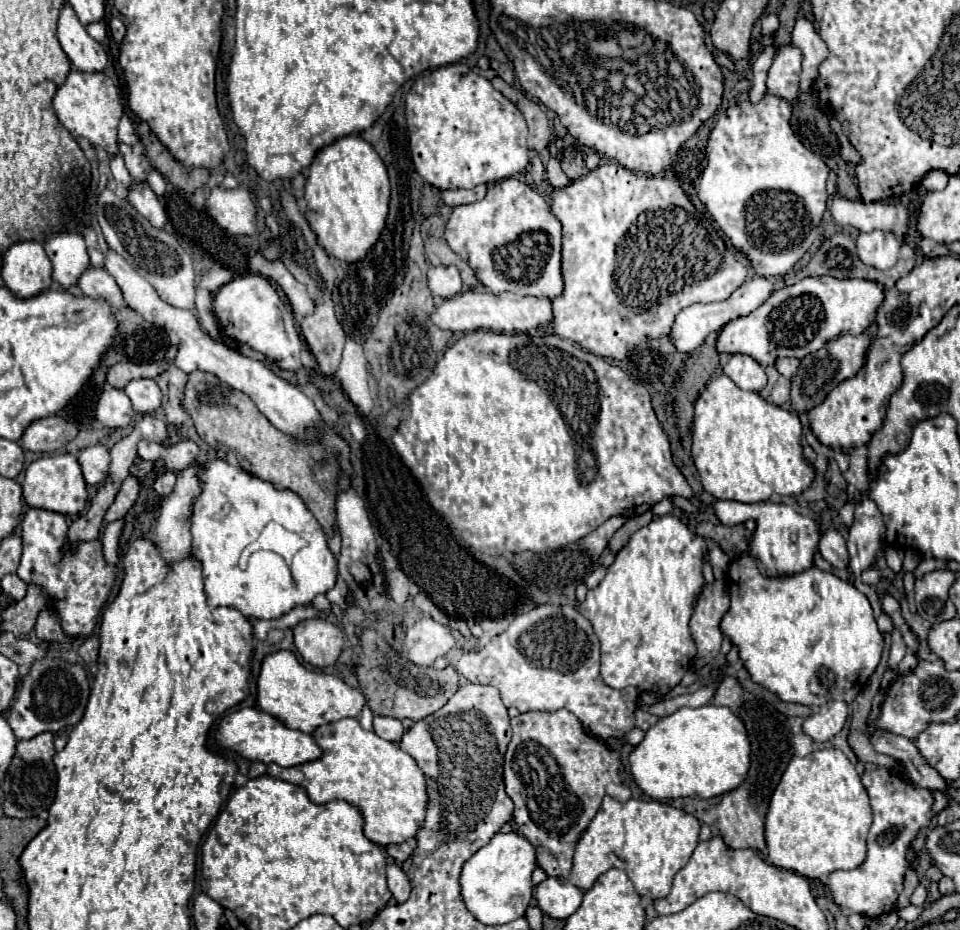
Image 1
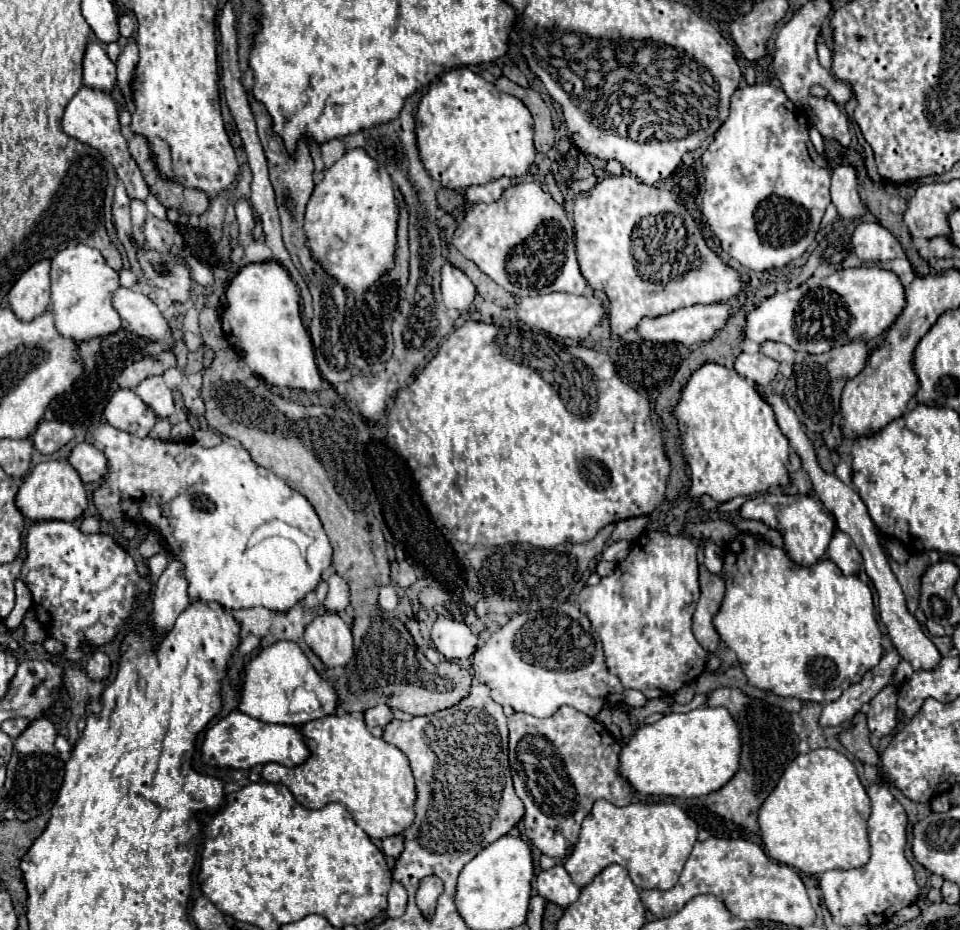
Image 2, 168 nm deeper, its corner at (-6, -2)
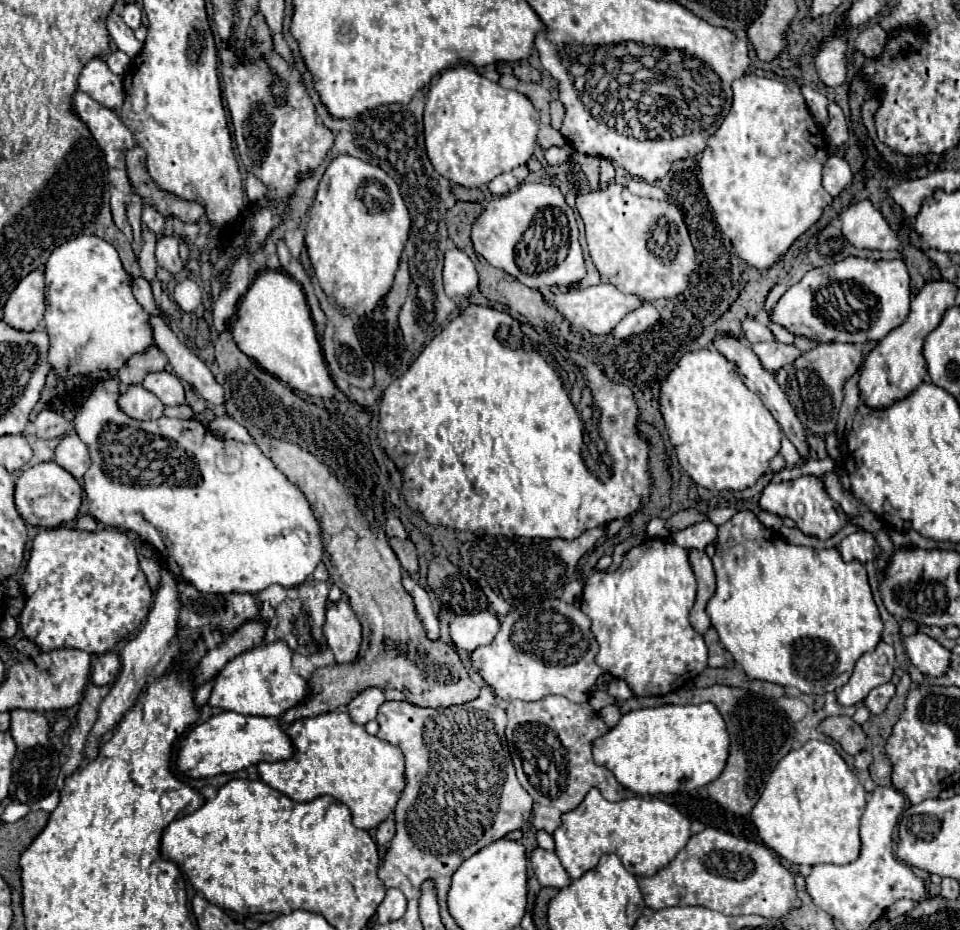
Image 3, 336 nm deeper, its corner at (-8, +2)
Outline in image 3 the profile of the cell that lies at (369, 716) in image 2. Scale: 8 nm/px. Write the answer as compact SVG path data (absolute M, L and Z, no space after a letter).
M371 688L371 690L365 690L363 694L359 694L359 696L347 706L347 710L349 710L353 722L357 722L357 724L367 724L367 722L375 720L377 710L379 710L379 706L381 706L383 702L385 702L383 690Z

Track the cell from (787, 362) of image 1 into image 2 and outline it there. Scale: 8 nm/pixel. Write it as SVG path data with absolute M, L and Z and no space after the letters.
M763 342L763 344L759 346L759 350L761 350L765 356L769 356L769 358L773 358L773 360L777 360L777 362L795 364L795 352L793 352L789 346L785 346L783 342Z

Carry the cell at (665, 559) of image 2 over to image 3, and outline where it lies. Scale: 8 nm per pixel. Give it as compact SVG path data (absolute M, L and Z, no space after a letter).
M647 538L623 556L621 566L613 574L593 572L587 578L581 596L581 610L591 618L591 630L601 648L595 662L599 662L605 672L625 680L637 696L663 696L695 680L707 666L707 646L703 636L689 624L695 594L697 582L689 562L689 550L671 540Z

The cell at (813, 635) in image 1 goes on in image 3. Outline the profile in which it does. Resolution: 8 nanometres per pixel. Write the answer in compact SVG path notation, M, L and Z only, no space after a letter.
M737 512L729 522L725 522L723 526L719 526L719 536L717 536L717 552L713 556L713 568L717 574L717 592L713 594L711 602L707 604L707 616L713 624L713 628L717 630L723 646L733 654L735 662L745 670L745 674L751 680L765 680L771 684L779 684L779 686L795 686L799 688L803 694L825 694L825 692L833 692L835 688L843 686L857 660L865 654L865 652L873 652L877 648L877 644L881 642L881 630L883 630L883 622L877 610L877 604L873 600L869 582L867 582L867 572L863 568L861 562L843 562L841 554L837 552L837 548L825 548L825 550L813 550L813 548L805 548L805 546L795 546L789 544L787 540L779 538L779 532L767 530L753 512Z

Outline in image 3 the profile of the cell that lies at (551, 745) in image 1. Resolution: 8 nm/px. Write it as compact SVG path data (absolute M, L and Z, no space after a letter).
M547 696L543 702L519 702L511 700L507 706L507 744L517 770L517 778L527 794L533 798L533 826L535 830L543 830L547 834L555 834L555 830L563 822L563 814L575 810L585 794L591 788L597 788L603 797L611 802L619 802L625 798L627 790L617 782L617 778L601 766L593 762L593 742L609 732L601 716L589 704L575 704L563 696Z

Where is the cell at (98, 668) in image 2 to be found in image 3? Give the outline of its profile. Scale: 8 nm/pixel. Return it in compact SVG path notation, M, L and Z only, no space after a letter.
M105 652L95 658L93 670L91 670L91 680L95 686L105 686L117 680L119 674L119 656L115 652Z

